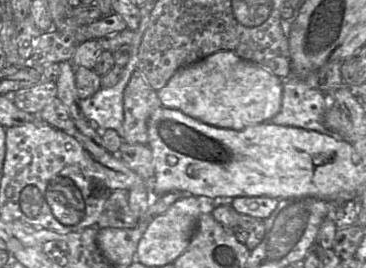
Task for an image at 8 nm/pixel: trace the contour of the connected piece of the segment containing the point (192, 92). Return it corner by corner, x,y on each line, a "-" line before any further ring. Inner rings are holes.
220,50
197,62
180,68
157,92
162,105
179,110
206,124
233,130
265,123
281,109
283,80
266,68
239,57
232,51

